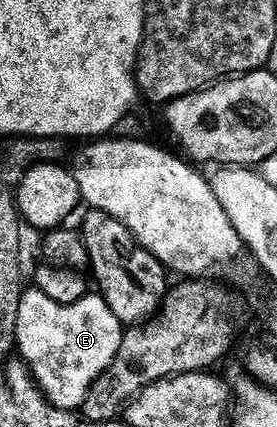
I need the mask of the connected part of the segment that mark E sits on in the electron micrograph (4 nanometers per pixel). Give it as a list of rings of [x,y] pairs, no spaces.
[[[35,288],[25,289],[18,308],[18,328],[16,329],[16,350],[19,357],[27,362],[36,385],[58,408],[79,411],[87,400],[91,388],[101,377],[112,369],[112,362],[118,356],[119,348],[126,333],[114,316],[106,300],[96,292],[89,293],[82,300],[69,306],[62,306]]]

